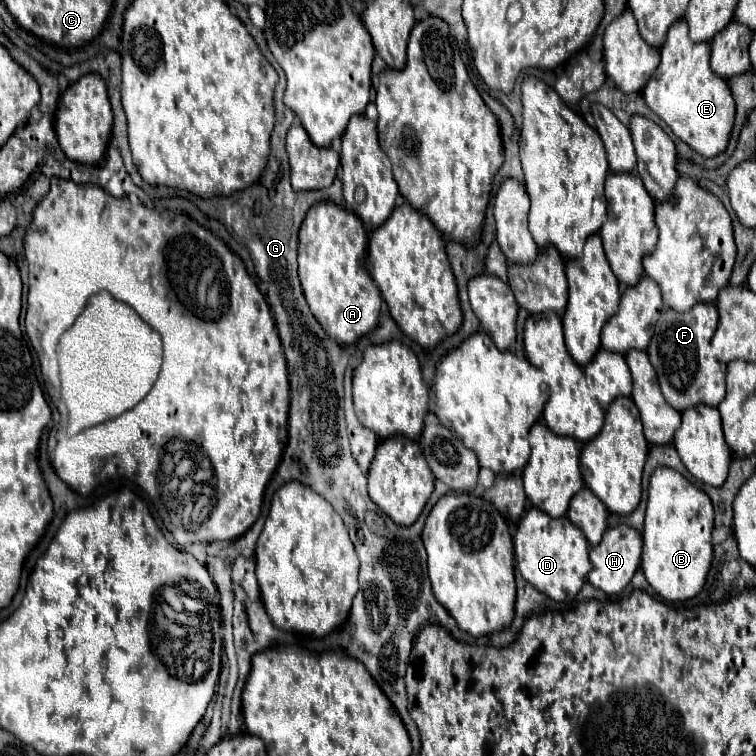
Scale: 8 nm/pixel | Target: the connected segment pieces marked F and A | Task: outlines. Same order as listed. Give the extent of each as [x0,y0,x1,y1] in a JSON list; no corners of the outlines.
[[647,302,725,412],[299,202,381,344]]

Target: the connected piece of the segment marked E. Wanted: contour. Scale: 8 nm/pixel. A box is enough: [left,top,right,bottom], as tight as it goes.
[643,20,733,156]

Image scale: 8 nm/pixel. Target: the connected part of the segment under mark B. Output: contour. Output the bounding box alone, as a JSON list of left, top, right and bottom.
[641,468,713,602]

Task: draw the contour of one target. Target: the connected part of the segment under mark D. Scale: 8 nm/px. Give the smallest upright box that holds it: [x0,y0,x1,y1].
[513,508,589,602]

